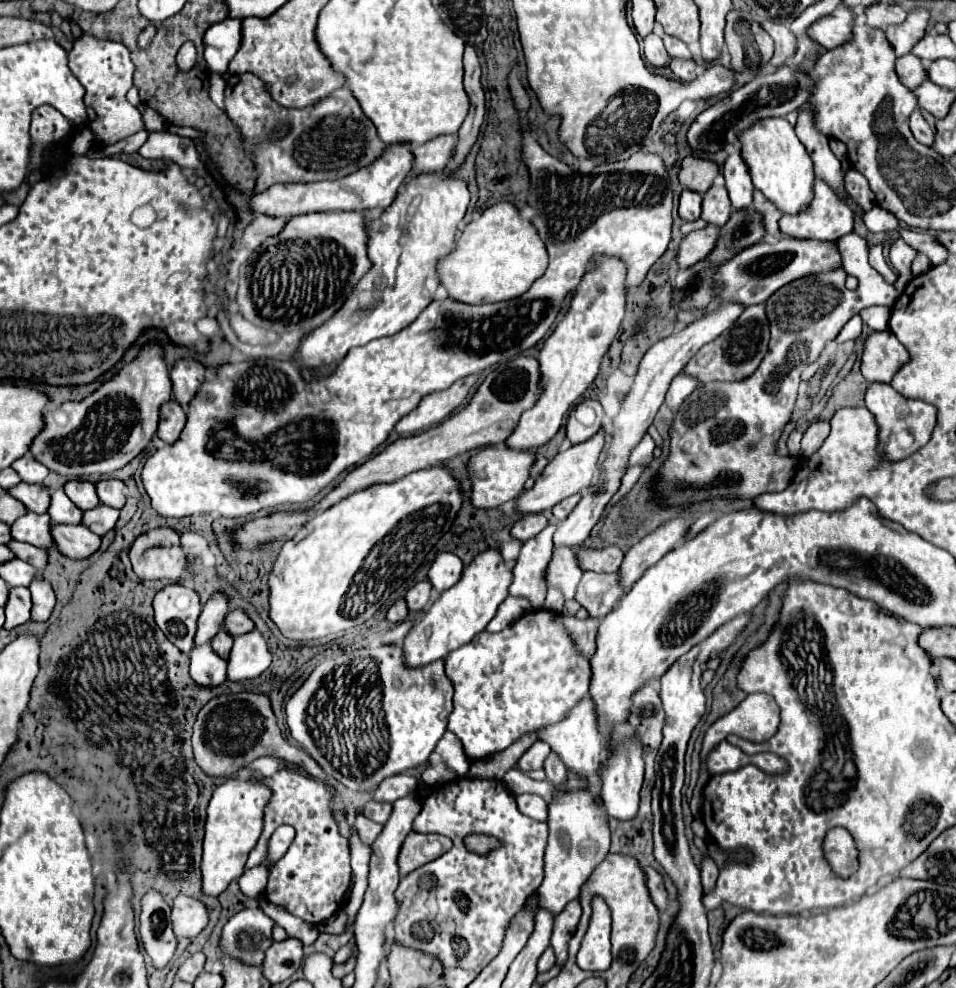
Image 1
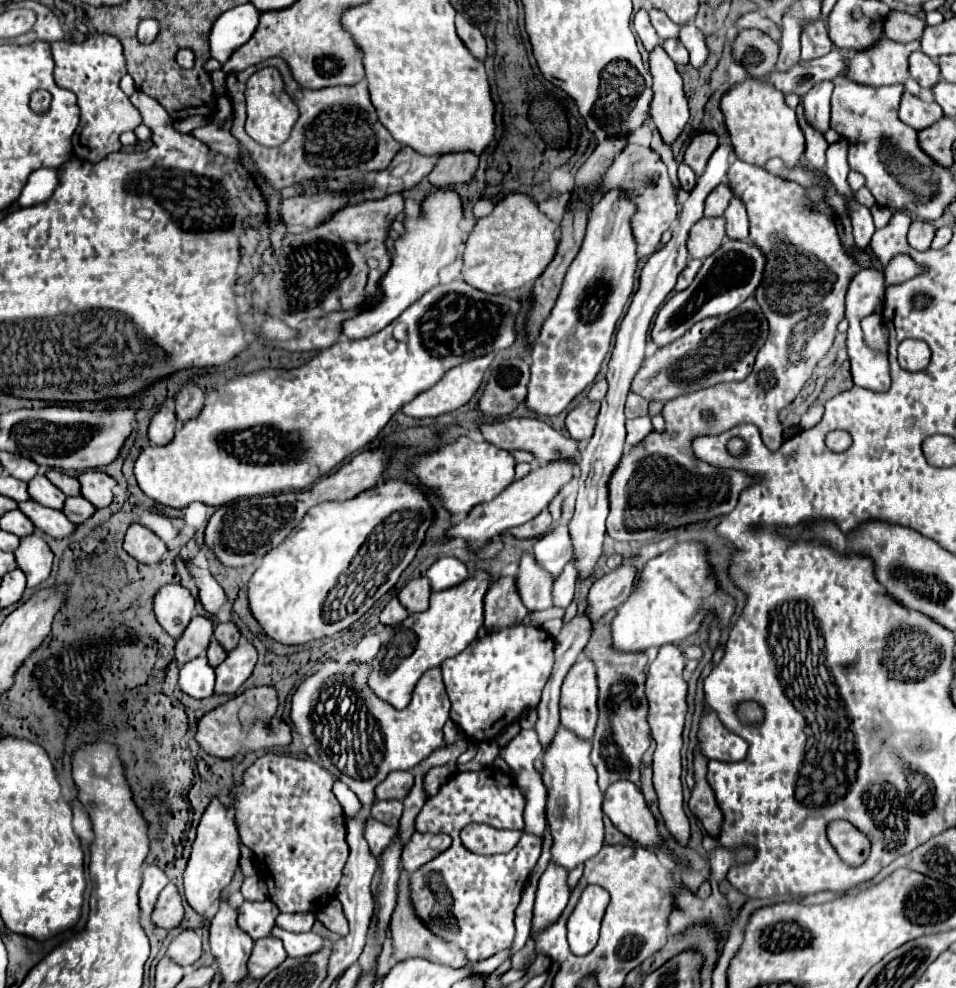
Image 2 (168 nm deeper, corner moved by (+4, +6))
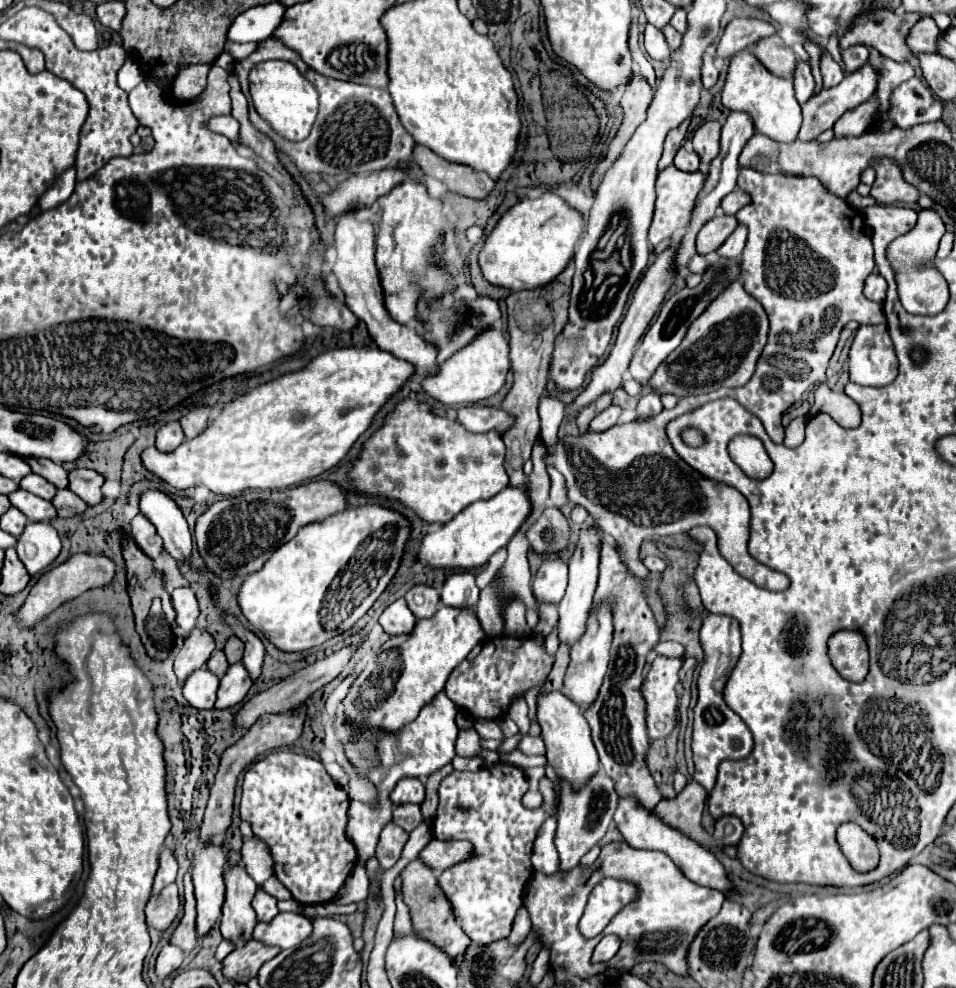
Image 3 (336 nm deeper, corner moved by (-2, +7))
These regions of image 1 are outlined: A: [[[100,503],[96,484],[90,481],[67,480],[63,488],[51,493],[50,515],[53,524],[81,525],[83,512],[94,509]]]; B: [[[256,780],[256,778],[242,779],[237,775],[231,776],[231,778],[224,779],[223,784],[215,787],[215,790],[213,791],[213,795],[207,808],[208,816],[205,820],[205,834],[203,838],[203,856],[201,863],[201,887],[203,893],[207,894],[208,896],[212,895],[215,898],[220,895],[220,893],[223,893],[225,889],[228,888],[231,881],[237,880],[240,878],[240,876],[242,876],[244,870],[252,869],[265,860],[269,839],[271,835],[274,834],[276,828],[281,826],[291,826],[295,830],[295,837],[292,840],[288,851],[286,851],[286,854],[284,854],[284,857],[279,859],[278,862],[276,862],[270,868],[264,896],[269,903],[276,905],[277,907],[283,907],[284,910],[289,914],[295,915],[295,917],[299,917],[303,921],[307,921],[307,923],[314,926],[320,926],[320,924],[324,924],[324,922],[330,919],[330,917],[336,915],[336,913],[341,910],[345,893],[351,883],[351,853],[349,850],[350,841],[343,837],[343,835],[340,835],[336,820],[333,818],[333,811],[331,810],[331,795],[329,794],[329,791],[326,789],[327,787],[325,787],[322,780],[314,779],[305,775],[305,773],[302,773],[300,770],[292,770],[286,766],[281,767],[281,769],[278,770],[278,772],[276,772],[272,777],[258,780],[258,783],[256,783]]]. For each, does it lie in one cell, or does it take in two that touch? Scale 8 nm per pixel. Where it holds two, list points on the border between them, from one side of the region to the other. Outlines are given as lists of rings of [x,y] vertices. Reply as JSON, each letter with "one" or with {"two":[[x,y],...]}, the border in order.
{"A":{"two":[[63,487],[65,494],[83,511]]},"B":{"two":[[260,780],[271,791],[270,802],[264,810],[259,837],[245,860],[245,869]]}}

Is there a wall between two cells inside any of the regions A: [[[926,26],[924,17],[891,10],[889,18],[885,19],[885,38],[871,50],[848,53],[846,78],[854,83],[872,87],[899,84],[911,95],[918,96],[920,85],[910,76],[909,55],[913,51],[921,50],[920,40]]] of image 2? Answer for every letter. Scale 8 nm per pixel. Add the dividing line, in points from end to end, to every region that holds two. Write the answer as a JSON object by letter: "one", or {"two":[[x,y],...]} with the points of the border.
{"A":{"two":[[885,38],[891,38],[897,42],[919,41]]}}

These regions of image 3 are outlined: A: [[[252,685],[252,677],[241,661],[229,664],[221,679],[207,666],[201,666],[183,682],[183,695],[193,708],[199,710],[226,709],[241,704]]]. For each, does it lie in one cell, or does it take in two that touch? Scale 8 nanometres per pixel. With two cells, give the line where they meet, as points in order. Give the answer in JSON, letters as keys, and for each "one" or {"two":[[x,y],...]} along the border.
{"A":{"two":[[219,679],[216,693],[215,706]]}}

